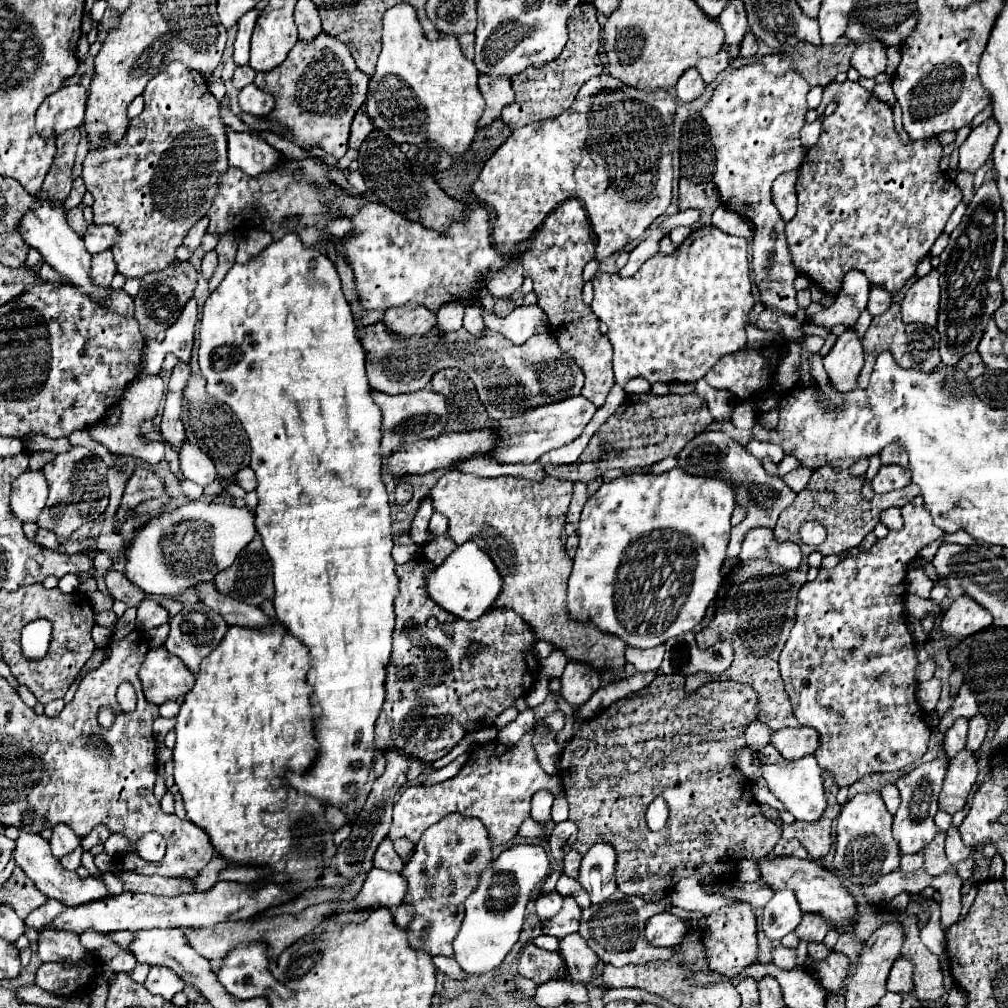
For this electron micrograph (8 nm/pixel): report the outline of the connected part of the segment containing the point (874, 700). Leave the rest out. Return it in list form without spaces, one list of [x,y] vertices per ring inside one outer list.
[[[923,497],[909,501],[901,513],[905,519],[901,531],[889,531],[889,535],[879,539],[869,551],[843,557],[837,567],[821,571],[815,581],[801,587],[795,625],[779,659],[781,679],[795,717],[801,725],[819,731],[821,747],[815,757],[819,767],[827,769],[839,787],[853,785],[869,773],[899,771],[911,765],[925,755],[931,737],[931,729],[925,725],[923,711],[915,697],[917,683],[913,673],[917,667],[917,649],[903,617],[903,601],[909,563],[925,545],[939,539],[943,531],[939,531],[931,515],[927,515]]]

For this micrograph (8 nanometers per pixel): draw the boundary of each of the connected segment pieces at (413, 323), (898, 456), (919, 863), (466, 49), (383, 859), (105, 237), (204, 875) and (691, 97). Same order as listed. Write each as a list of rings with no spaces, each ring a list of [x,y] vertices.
[[[407,303],[403,307],[387,309],[383,323],[397,335],[423,335],[437,325],[435,311],[419,307],[417,303]]]
[[[885,447],[881,451],[881,463],[897,463],[897,465],[907,465],[907,453],[899,451],[899,447]]]
[[[903,855],[901,857],[901,871],[917,871],[923,867],[923,855]]]
[[[465,33],[465,35],[459,35],[457,37],[459,45],[461,45],[461,51],[467,59],[473,59],[473,45],[475,45],[475,35],[473,33]]]
[[[389,837],[383,839],[383,843],[379,845],[379,851],[375,851],[373,863],[375,863],[377,869],[383,869],[383,871],[391,871],[391,873],[401,873],[403,871],[403,861],[395,853],[393,841]]]
[[[89,225],[89,229],[85,231],[85,235],[81,237],[87,251],[91,255],[95,253],[101,253],[105,249],[111,249],[111,245],[119,239],[119,231],[111,225]]]
[[[215,855],[215,857],[207,863],[207,867],[205,867],[203,871],[199,871],[199,875],[197,875],[197,879],[195,879],[195,891],[197,891],[197,893],[209,891],[209,889],[217,883],[217,873],[219,873],[219,869],[223,869],[225,865],[227,865],[227,861],[225,861],[223,857]]]
[[[689,69],[681,75],[681,79],[677,81],[675,85],[675,91],[677,91],[677,97],[685,103],[689,101],[695,101],[701,97],[701,93],[705,91],[705,83],[701,79],[701,75],[697,73],[697,69]]]

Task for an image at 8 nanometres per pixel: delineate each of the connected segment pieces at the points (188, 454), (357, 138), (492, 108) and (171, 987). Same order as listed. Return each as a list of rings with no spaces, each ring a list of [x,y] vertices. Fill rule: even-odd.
[[[185,441],[185,445],[183,445],[183,449],[179,453],[179,461],[181,461],[183,475],[187,479],[199,483],[201,487],[211,485],[217,479],[217,471],[215,471],[215,465],[211,463],[211,459],[189,441]]]
[[[357,111],[355,119],[353,119],[353,125],[351,125],[351,137],[349,137],[349,147],[351,149],[359,149],[361,143],[367,139],[367,135],[373,131],[373,123],[371,119],[363,113],[363,111]]]
[[[479,75],[479,89],[487,101],[487,109],[479,119],[479,127],[489,127],[495,119],[501,117],[503,107],[515,101],[515,93],[511,89],[509,79],[489,79],[487,75]]]
[[[151,967],[149,975],[145,979],[145,987],[151,995],[159,995],[159,997],[171,1001],[175,993],[183,991],[183,981],[167,967]]]

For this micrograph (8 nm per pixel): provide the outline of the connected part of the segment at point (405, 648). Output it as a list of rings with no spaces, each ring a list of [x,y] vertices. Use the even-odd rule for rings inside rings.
[[[425,559],[397,565],[399,593],[395,597],[393,651],[387,663],[385,703],[375,723],[375,751],[383,753],[383,747],[399,747],[415,759],[433,763],[447,755],[467,733],[491,727],[497,715],[511,707],[517,697],[525,697],[537,679],[539,663],[533,653],[537,639],[515,611],[491,609],[477,621],[463,621],[429,599],[423,577],[427,569]],[[509,655],[521,655],[521,661],[509,661]]]

